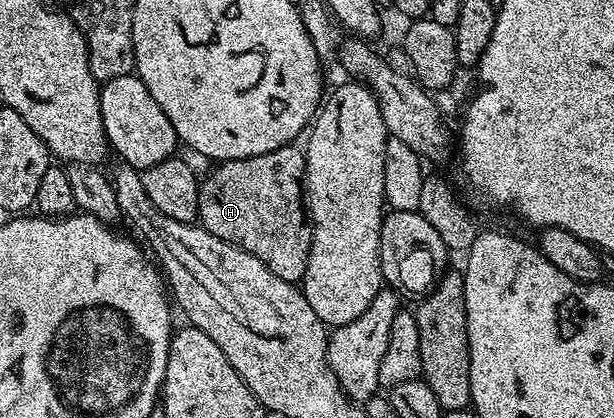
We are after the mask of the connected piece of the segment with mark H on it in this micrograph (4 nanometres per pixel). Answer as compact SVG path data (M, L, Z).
M298 146L221 161L201 181L196 220L216 238L243 248L260 258L272 274L297 285L308 266L312 228L304 207L306 154L301 147L294 147Z

